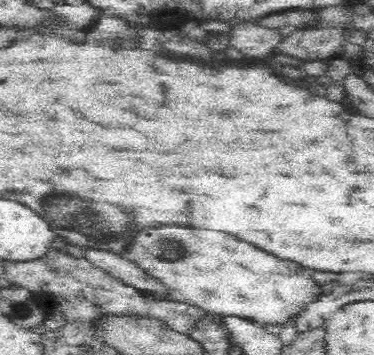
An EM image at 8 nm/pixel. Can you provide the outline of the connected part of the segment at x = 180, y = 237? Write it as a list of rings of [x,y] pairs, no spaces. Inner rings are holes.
[[[155,228],[153,232],[137,236],[131,251],[129,260],[137,262],[149,276],[167,286],[177,300],[185,300],[207,312],[243,317],[269,328],[299,315],[329,292],[329,288],[321,288],[317,280],[305,274],[297,264],[267,256],[255,246],[221,232]]]

